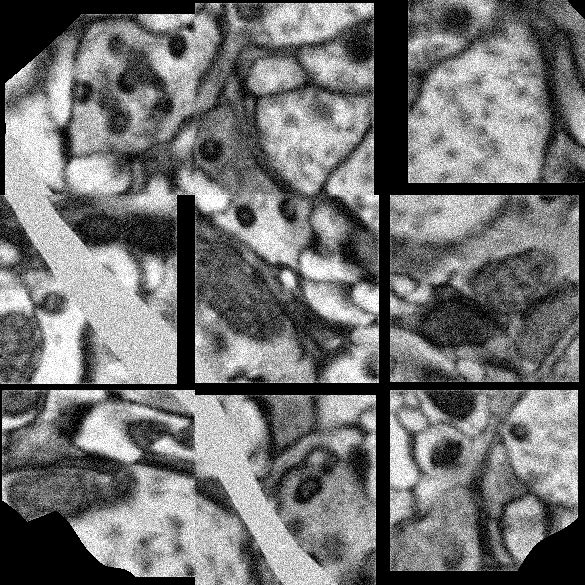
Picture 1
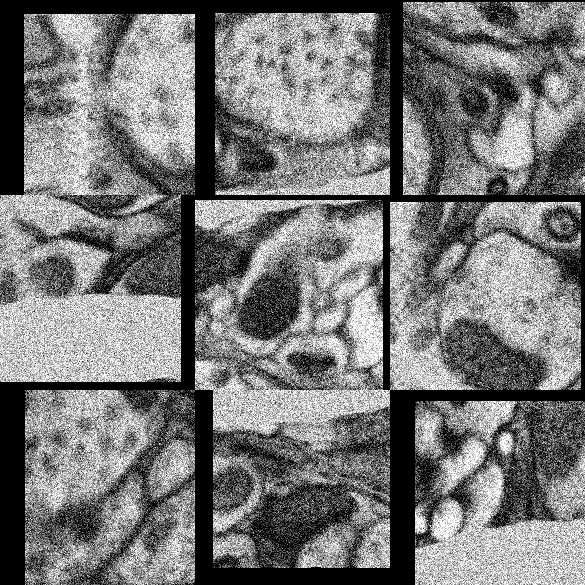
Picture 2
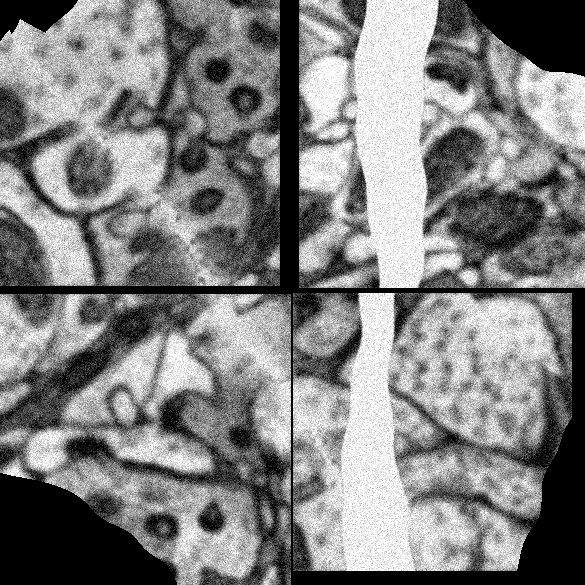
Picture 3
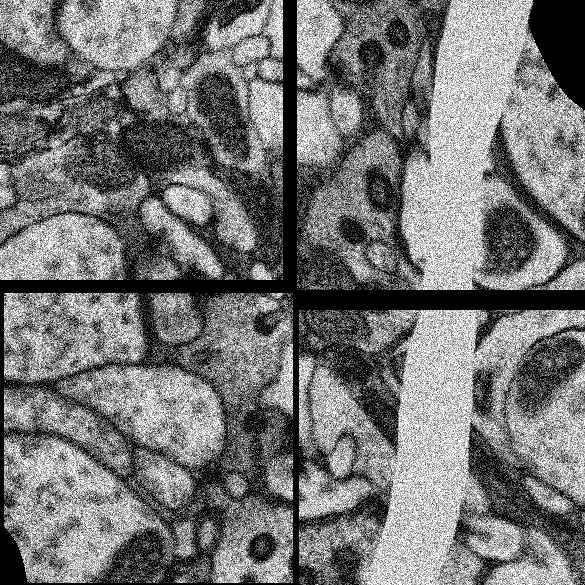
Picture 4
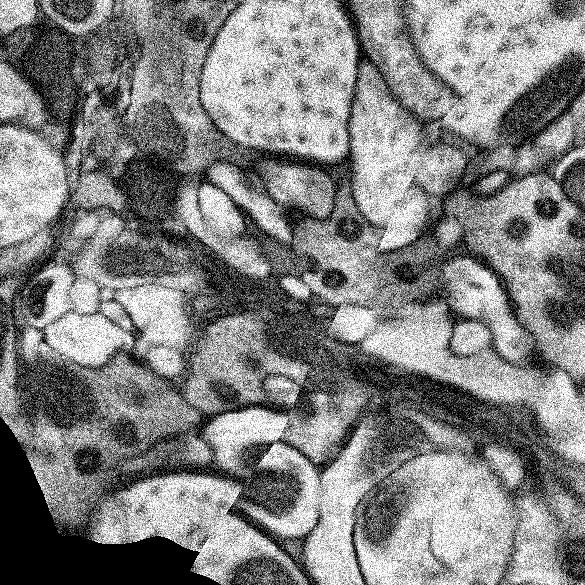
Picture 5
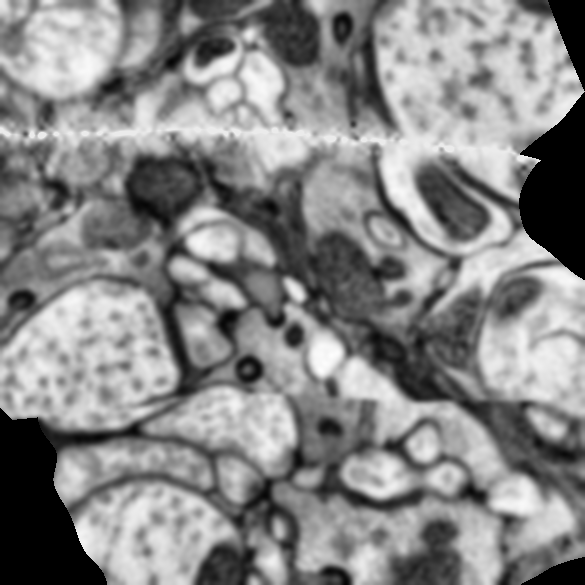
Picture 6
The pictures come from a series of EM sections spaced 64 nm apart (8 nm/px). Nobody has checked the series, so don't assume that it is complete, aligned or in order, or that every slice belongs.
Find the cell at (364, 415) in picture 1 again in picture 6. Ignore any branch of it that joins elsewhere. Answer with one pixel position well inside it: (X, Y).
(247, 113)

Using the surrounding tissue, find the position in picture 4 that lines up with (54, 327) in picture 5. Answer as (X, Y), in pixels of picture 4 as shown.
(278, 5)

